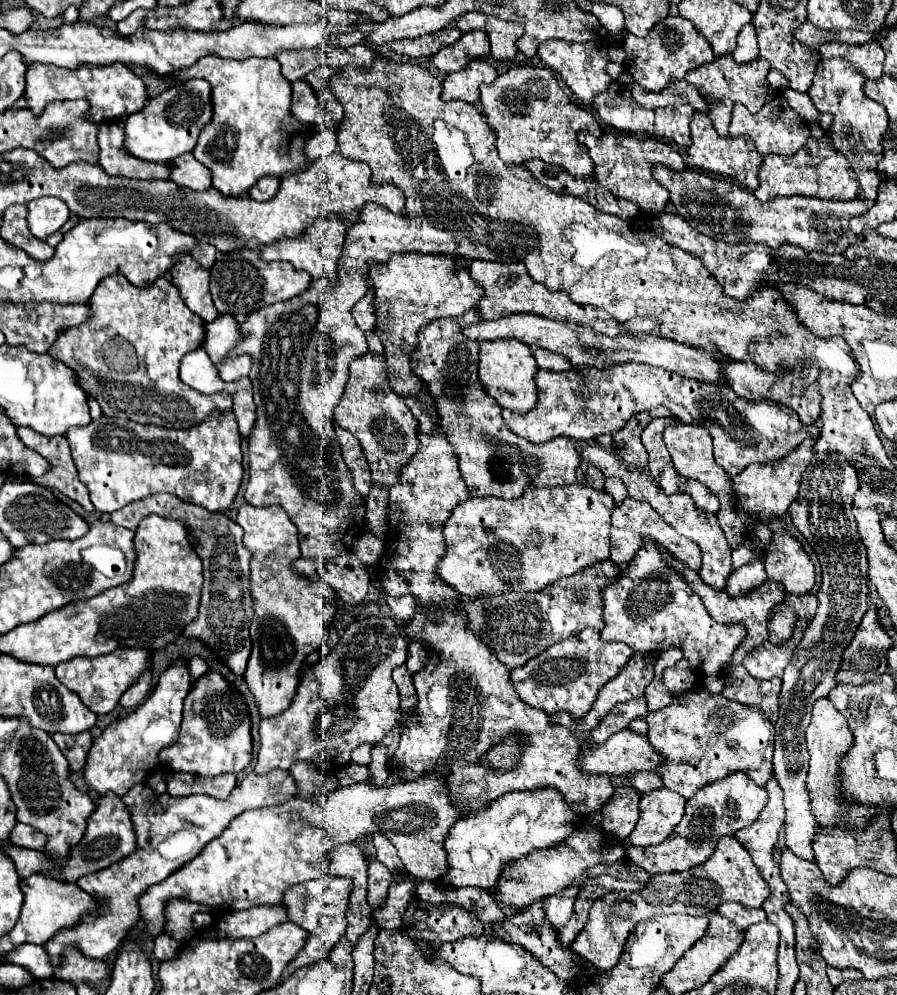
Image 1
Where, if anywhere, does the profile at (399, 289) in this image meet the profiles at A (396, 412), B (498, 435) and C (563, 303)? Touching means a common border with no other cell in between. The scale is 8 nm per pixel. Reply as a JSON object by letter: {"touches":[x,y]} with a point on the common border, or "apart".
{"A":{"touches":[388,379]},"B":{"touches":[416,347]},"C":{"touches":[475,283]}}

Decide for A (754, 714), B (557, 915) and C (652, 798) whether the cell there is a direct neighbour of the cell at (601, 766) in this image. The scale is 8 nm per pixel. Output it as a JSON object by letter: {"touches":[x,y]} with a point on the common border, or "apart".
{"A":{"touches":[657,751]},"B":"apart","C":"apart"}

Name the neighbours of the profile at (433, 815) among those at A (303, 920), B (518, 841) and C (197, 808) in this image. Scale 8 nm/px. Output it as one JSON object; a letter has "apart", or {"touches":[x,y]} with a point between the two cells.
{"A":{"touches":[297,884]},"B":{"touches":[444,847]},"C":{"touches":[202,849]}}

